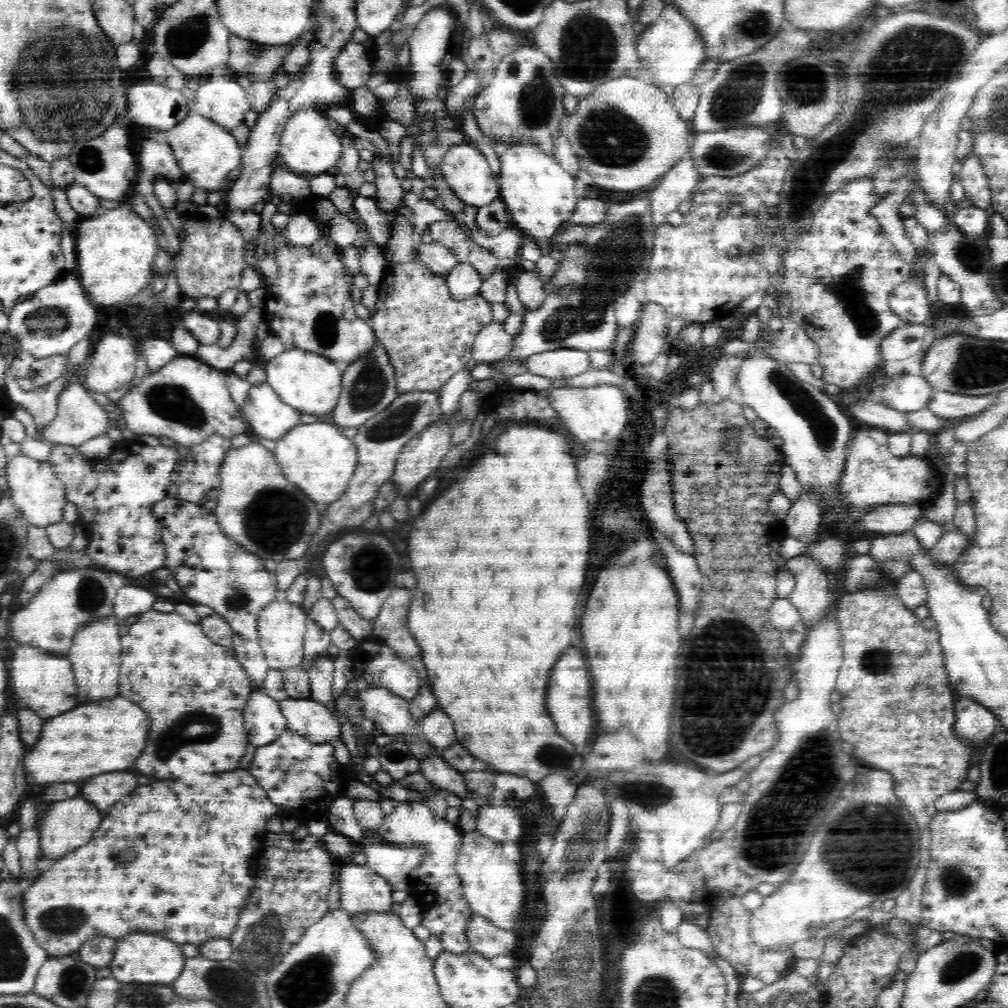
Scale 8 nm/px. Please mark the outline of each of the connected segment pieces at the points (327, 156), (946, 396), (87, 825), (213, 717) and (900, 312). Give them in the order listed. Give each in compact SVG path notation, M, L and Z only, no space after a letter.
M305 109L296 112L294 116L288 120L286 127L284 127L284 130L280 135L279 159L286 167L290 168L292 172L297 175L300 174L300 177L314 177L322 175L329 172L328 168L332 168L332 166L337 165L346 140L347 136L334 126L332 122L328 121L327 116L324 116L323 109Z
M936 390L926 407L940 418L959 421L964 416L977 415L982 412L995 401L996 397L997 394L974 396Z
M82 796L52 803L45 816L40 820L40 852L46 861L54 862L63 854L84 846L94 836L102 822L104 813Z
M154 609L143 612L138 616L137 621L129 626L128 634L121 636L121 645L123 654L121 657L120 680L117 694L137 704L148 715L148 718L150 718L148 742L146 742L146 748L144 748L144 752L140 754L140 758L136 762L136 768L142 774L156 776L156 778L162 780L166 780L172 774L172 768L176 768L176 766L194 766L196 770L202 770L204 774L223 773L238 768L241 758L246 754L246 746L249 743L243 710L249 701L253 686L252 679L250 679L250 675L244 670L242 664L236 664L239 661L236 659L233 648L231 646L220 648L219 644L212 642L206 636L200 623L186 621L176 611L164 613Z
M913 265L908 280L898 284L896 290L892 290L888 305L900 317L900 325L929 323L932 306L926 296L924 272Z

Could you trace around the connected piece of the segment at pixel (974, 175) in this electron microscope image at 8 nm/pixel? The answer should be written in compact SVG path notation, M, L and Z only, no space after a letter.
M970 152L956 169L956 179L962 184L965 197L970 201L970 207L988 210L991 204L991 191L988 177L979 159Z

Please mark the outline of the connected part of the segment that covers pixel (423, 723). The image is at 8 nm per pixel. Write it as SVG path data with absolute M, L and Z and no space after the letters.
M440 708L431 710L418 722L420 732L424 733L428 743L434 750L446 748L448 744L452 744L452 738L456 738L452 720L448 718L448 714L444 714L440 710Z

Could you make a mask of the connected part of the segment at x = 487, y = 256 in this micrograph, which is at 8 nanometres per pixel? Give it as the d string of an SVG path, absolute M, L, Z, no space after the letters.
M456 220L433 222L428 227L434 242L449 248L460 263L472 265L480 273L482 282L498 267L497 256L468 239L464 227L460 227Z

